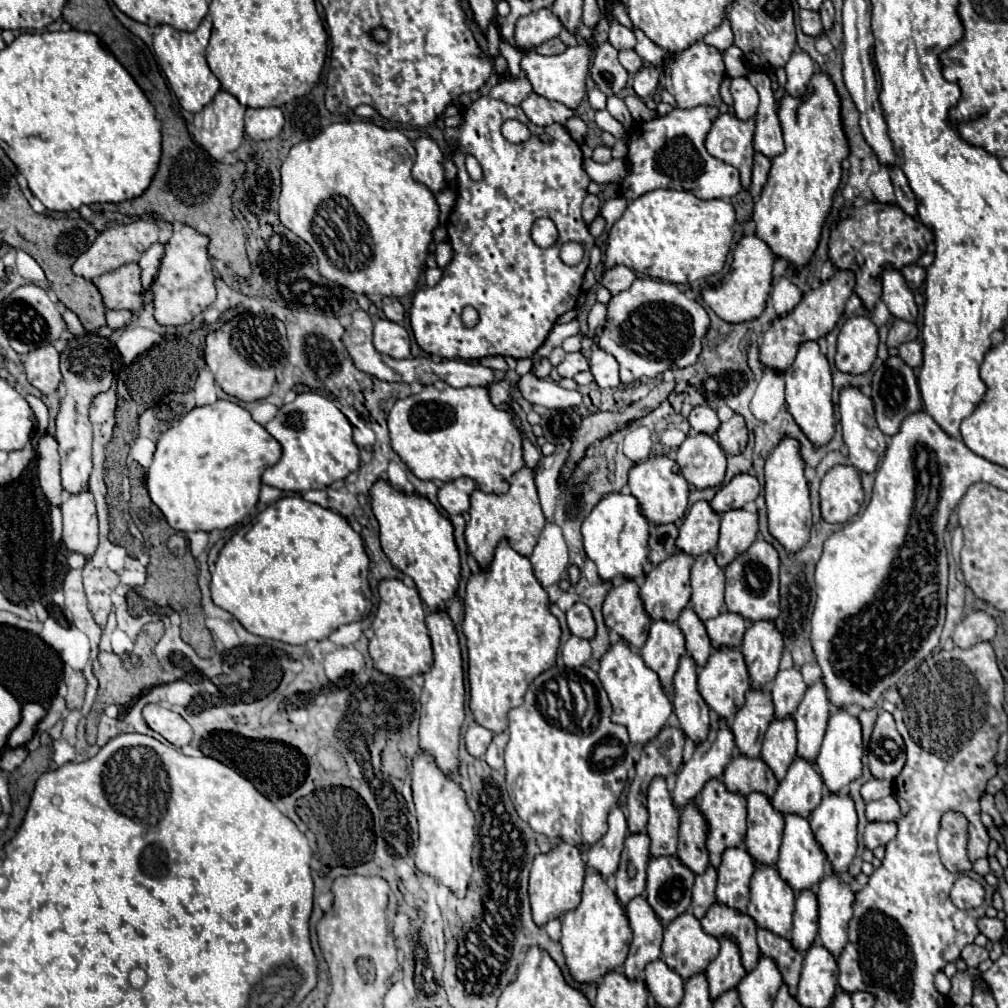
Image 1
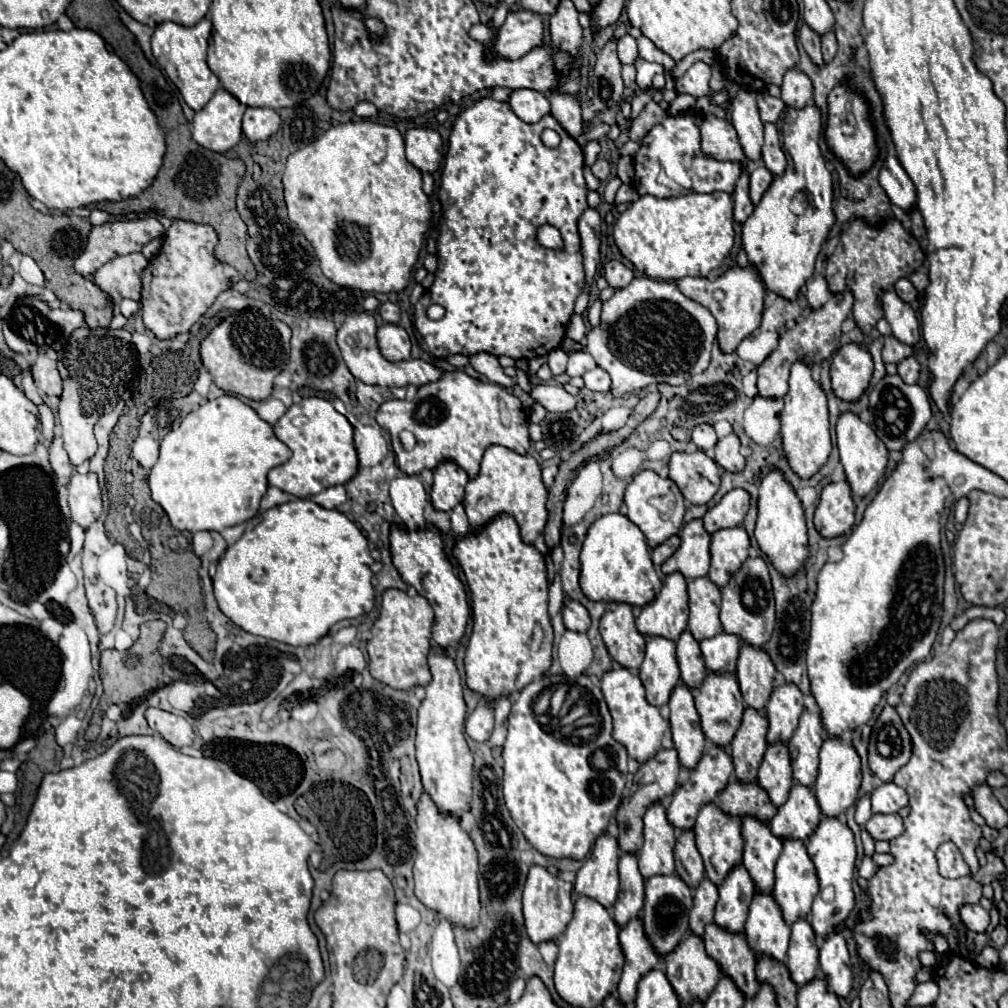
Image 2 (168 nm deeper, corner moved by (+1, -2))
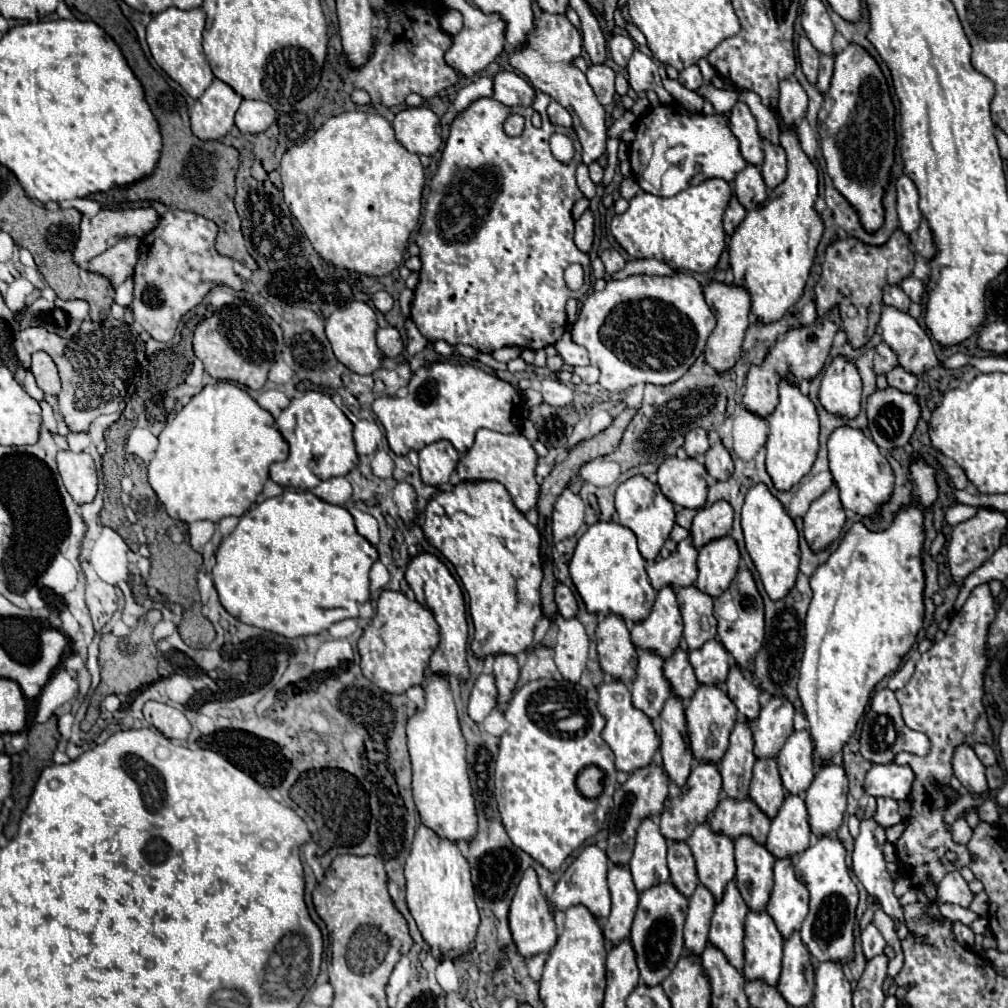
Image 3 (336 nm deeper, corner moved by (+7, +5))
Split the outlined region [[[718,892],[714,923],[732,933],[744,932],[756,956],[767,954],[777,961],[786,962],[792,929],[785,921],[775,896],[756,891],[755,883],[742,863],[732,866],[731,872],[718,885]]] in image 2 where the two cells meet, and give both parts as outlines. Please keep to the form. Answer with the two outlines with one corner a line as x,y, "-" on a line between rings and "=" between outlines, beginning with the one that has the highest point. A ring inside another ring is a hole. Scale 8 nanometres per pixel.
742,863
732,866
731,872
718,885
719,897
714,910
714,923
732,931
744,932
748,909
756,893
755,883
=
754,893
744,933
756,956
767,954
777,961
786,962
792,929
773,894

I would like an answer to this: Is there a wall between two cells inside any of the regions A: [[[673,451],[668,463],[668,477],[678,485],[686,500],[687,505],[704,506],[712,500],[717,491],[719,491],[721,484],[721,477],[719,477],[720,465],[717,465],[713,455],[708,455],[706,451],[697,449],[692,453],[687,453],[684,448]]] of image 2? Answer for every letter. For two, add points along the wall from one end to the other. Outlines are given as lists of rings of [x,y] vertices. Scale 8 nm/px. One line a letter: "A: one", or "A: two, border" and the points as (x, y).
A: one

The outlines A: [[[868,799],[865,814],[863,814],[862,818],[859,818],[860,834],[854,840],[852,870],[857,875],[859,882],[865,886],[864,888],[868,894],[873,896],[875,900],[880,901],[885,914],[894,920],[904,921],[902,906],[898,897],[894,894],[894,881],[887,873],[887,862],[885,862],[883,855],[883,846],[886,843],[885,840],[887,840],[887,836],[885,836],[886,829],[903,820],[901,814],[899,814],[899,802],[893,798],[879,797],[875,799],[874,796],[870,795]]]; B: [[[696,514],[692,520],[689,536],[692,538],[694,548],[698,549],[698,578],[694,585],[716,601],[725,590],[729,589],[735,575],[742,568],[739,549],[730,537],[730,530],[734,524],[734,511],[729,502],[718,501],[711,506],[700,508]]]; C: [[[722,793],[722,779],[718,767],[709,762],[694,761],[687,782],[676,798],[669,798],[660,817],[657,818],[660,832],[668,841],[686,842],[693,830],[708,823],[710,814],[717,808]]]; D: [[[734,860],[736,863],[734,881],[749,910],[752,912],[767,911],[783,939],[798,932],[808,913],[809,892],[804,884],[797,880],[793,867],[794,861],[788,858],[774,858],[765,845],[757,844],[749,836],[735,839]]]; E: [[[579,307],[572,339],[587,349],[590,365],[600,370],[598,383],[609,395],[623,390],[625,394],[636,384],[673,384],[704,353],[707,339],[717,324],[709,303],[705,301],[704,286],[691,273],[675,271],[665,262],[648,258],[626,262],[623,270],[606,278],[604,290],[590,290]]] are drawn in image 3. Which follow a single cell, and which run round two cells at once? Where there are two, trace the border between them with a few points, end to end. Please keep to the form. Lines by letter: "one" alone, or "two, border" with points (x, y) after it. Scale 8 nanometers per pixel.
A: two, border (876, 799), (876, 810), (873, 816), (886, 828)
B: two, border (729, 535), (713, 539), (698, 549)
C: one
D: two, border (776, 859), (773, 864), (773, 884), (765, 906), (766, 910)
E: two, border (676, 271), (664, 275), (634, 274), (623, 278), (609, 278)

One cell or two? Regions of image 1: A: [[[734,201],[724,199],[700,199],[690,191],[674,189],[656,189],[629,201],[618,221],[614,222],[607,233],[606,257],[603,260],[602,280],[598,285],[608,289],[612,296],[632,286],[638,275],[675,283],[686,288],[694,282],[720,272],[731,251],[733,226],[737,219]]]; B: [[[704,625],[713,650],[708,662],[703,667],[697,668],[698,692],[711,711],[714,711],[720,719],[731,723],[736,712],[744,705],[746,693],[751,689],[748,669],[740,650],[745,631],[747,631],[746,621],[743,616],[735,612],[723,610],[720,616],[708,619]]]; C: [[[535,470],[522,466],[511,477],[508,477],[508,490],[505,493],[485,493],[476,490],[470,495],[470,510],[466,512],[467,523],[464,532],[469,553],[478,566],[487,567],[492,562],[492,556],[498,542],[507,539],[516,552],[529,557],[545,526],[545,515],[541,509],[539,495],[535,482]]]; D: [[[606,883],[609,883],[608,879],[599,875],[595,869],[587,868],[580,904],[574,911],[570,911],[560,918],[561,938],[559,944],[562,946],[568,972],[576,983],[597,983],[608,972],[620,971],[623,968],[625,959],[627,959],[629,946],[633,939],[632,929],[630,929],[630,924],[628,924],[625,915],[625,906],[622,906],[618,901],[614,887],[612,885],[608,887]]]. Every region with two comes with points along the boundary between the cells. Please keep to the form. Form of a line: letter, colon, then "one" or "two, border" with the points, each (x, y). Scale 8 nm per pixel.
A: two, border (604, 268), (615, 264), (624, 264), (638, 274)
B: two, border (713, 649), (721, 647), (739, 649)
C: one
D: one

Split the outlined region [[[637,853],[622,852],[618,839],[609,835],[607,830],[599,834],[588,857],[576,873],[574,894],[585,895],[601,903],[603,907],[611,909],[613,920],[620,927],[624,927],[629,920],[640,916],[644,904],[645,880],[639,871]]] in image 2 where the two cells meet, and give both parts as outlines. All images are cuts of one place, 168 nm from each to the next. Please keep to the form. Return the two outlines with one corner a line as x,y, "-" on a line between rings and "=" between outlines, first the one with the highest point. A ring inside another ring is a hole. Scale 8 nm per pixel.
607,830
599,834
588,857
576,873
574,894
585,895
611,909
619,894
618,839
=
620,852
618,862
619,894
611,908
613,920
624,927
629,920
640,916
644,904
645,880
639,871
637,853

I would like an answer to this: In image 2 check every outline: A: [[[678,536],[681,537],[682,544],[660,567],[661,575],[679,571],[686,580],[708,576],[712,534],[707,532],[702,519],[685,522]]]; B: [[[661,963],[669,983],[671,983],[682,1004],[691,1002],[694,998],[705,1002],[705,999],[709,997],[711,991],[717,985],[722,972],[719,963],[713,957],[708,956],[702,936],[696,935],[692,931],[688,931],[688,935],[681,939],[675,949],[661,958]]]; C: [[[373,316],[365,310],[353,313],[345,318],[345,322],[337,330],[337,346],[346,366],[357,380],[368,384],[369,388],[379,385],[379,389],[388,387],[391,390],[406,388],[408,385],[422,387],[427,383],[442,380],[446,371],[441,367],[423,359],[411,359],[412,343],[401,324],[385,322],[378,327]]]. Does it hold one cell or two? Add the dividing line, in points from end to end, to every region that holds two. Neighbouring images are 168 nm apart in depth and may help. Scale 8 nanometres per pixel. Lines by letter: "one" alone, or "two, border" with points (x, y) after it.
A: one
B: one
C: two, border (378, 327), (375, 332), (375, 339), (380, 354), (392, 361), (411, 360)

